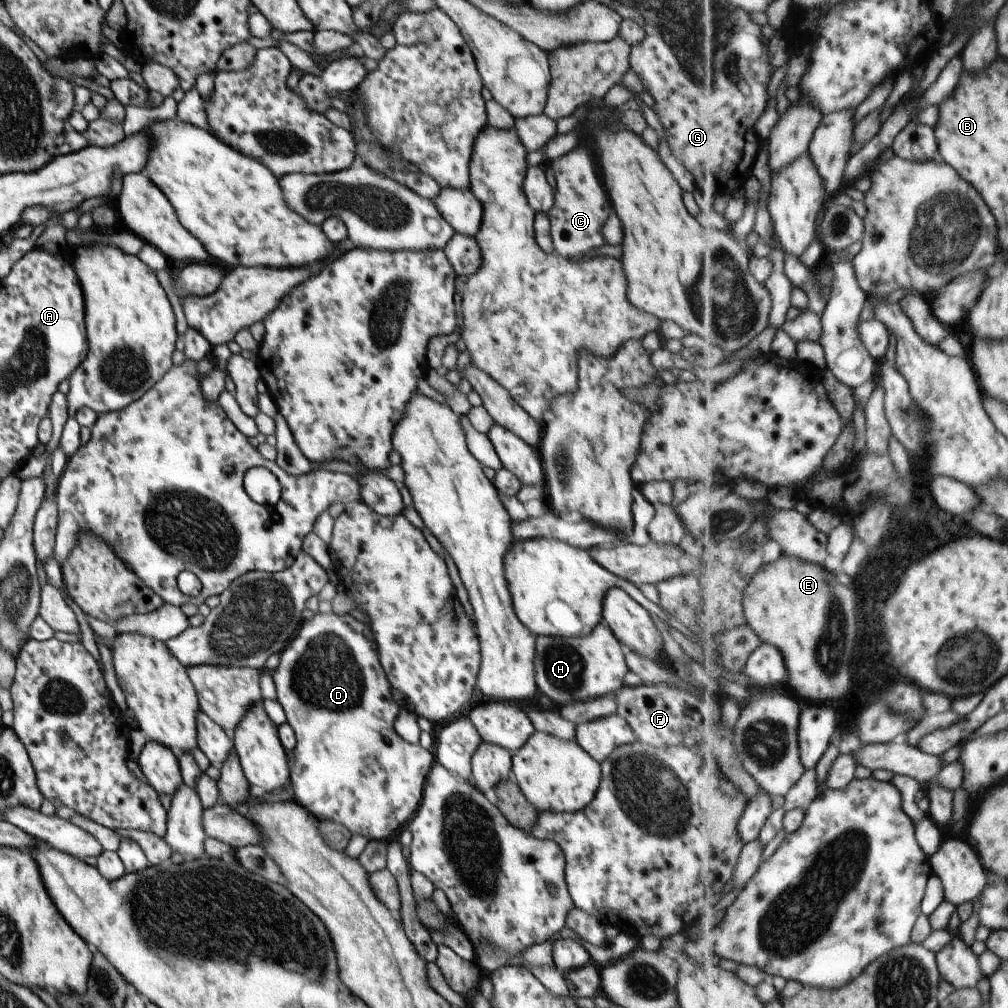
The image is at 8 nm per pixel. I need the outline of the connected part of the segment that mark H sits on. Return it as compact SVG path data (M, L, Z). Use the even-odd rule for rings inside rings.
M601 623L590 634L581 637L535 636L536 672L538 690L546 694L556 708L614 695L624 686L624 675L629 671L621 642L610 628Z

